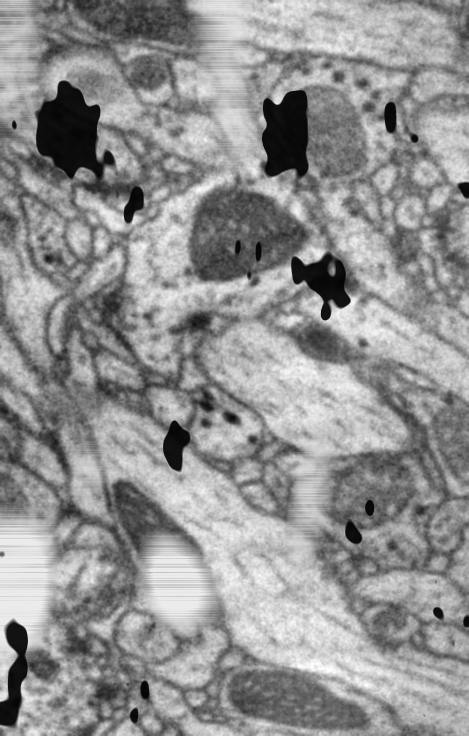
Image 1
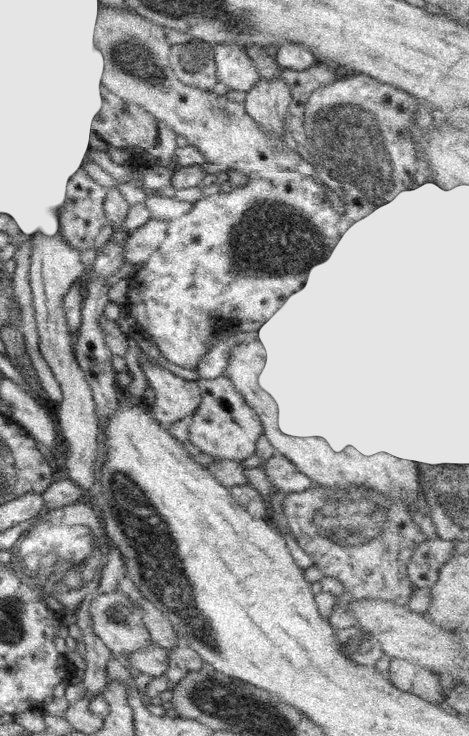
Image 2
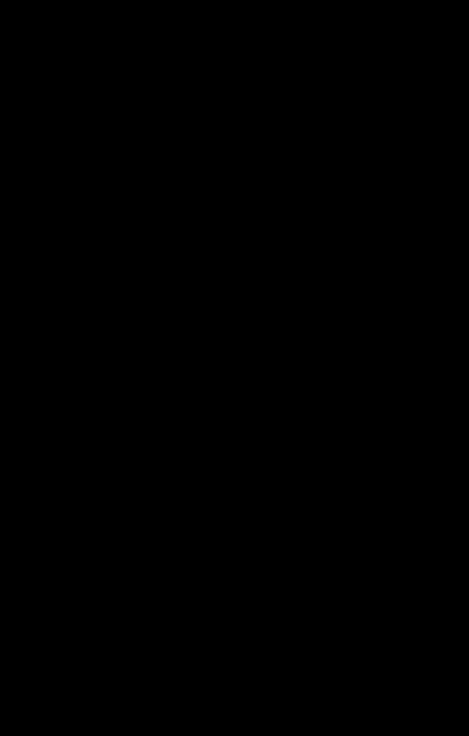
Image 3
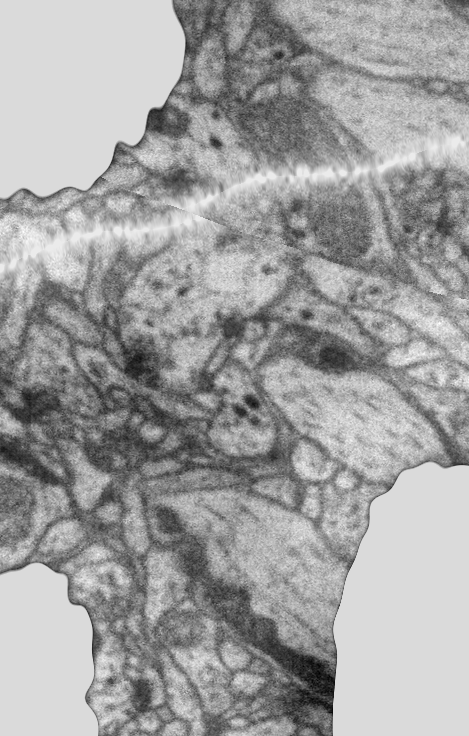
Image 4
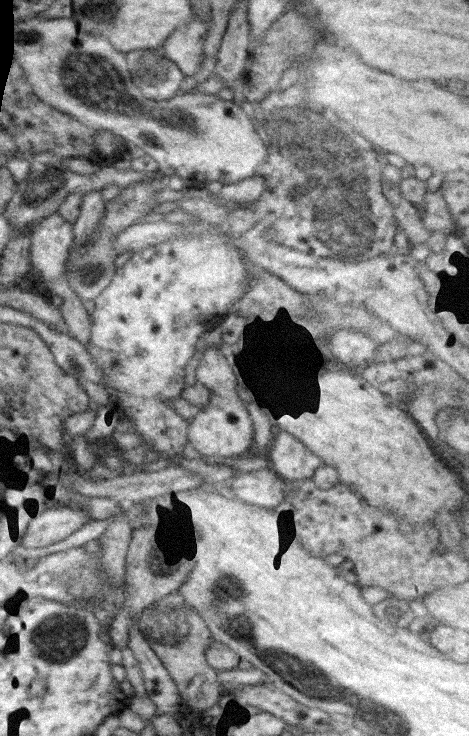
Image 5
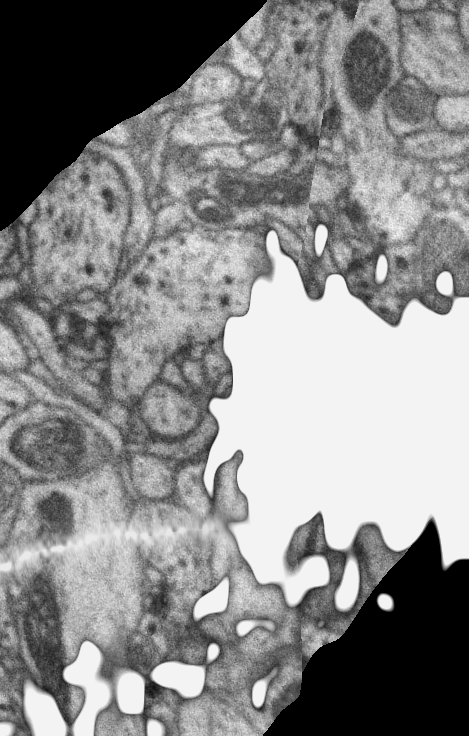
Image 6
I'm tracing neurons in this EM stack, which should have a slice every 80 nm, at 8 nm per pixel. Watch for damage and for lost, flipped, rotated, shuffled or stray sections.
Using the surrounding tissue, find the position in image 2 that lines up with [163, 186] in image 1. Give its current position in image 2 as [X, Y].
[208, 179]

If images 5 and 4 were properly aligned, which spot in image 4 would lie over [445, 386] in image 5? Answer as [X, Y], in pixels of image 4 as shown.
[465, 388]

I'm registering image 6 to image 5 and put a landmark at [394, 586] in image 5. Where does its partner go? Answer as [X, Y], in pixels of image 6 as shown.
[169, 640]

